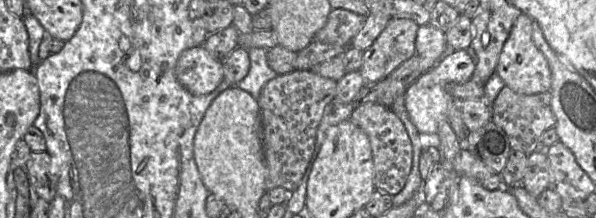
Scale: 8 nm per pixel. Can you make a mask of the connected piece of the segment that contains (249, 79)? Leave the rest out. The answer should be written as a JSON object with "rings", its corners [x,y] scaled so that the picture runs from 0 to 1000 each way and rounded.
{"rings":[[[421,220],[416,239],[419,317],[411,358],[398,394],[433,454],[445,390],[466,339],[450,298],[446,225]]]}

